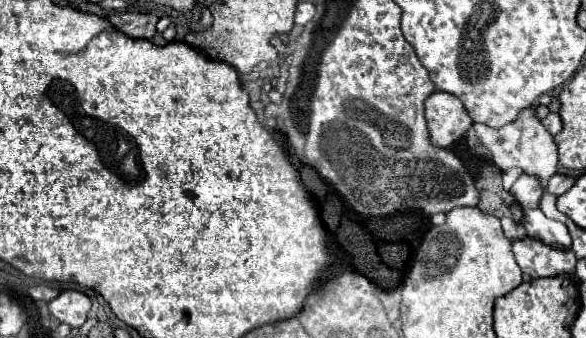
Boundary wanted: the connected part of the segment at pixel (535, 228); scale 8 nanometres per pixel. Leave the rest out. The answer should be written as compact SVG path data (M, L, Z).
M528 209L528 211L524 211L522 225L526 227L526 231L528 231L530 237L540 239L546 245L552 245L552 247L558 247L558 249L560 247L562 249L570 247L568 229L560 221L548 219L540 209Z

